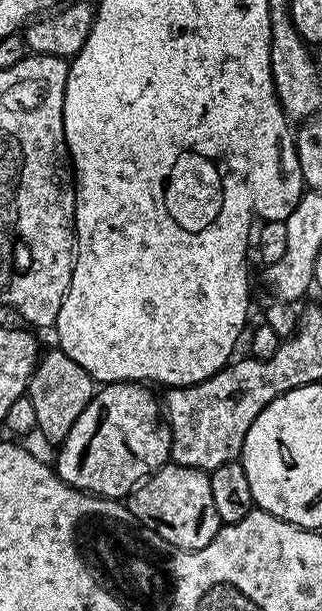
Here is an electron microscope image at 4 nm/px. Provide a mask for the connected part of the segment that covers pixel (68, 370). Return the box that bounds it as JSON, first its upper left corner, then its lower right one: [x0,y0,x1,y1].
[28,347,96,447]

